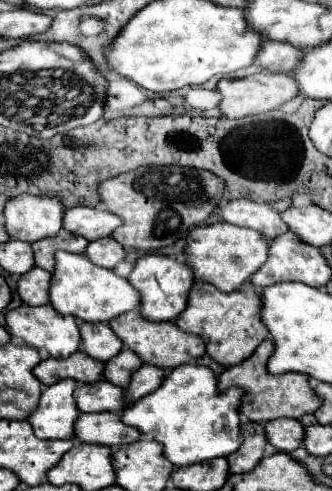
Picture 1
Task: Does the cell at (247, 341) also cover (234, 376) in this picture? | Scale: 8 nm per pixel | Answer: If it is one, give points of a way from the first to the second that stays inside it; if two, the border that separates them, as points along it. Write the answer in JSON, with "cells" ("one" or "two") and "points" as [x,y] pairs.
{"cells":"two","points":[[226,367],[235,366],[242,363],[246,358],[250,358],[254,350],[265,339],[270,338]]}

